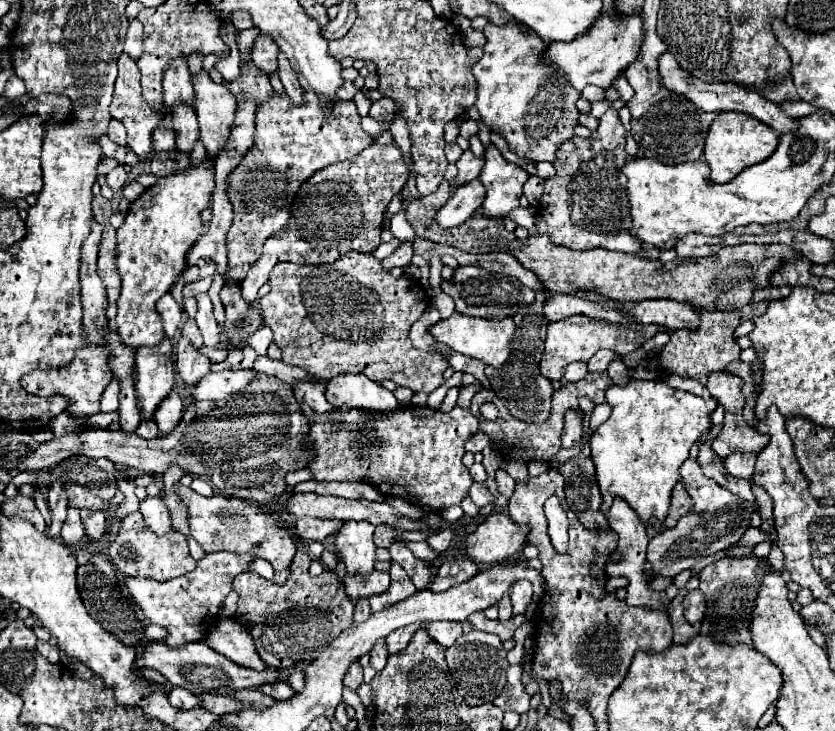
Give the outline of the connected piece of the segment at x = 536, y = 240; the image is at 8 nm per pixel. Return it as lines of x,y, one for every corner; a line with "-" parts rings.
530,235
528,241
518,241
514,239
512,245
508,245
508,253
520,261
524,269
530,269
536,273
536,277
546,285
548,291
552,293
576,293
580,291
592,291
604,299
612,301
644,301
644,299
674,299
682,303
690,303
696,309
708,309
708,311
724,311
724,309
736,309
744,307
750,303
754,289
770,285
770,273
784,261
800,257
792,247
788,245
732,245
732,247
722,247
718,253
700,257
700,259
674,259
672,263
662,263
662,261
652,261
644,259
638,255
628,255
620,251
608,251
608,249
590,249
590,251
572,251
564,249
560,245
554,245
550,237
544,235

